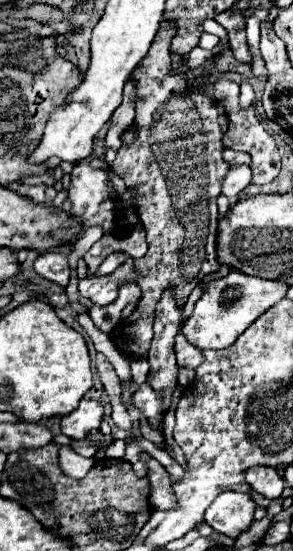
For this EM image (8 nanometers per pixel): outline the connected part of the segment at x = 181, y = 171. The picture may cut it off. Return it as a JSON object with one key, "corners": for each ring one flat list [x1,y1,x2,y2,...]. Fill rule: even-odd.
{"corners":[[171,23,163,25,147,53,147,57,133,71,137,81,137,117,135,125,139,137,133,145,123,145,117,151,111,171,117,173,127,187,137,187,137,215,147,231,149,251,135,261,135,267,145,273,137,285,143,295,129,319,123,319,111,339,125,355,145,357,153,339,155,303,165,287,175,287,175,299,183,305,191,289,205,277,219,269,217,263,217,197,229,163,223,161,219,111,215,103,203,95,187,77,171,73,169,43,175,35],[155,117,165,117,159,119]]}

